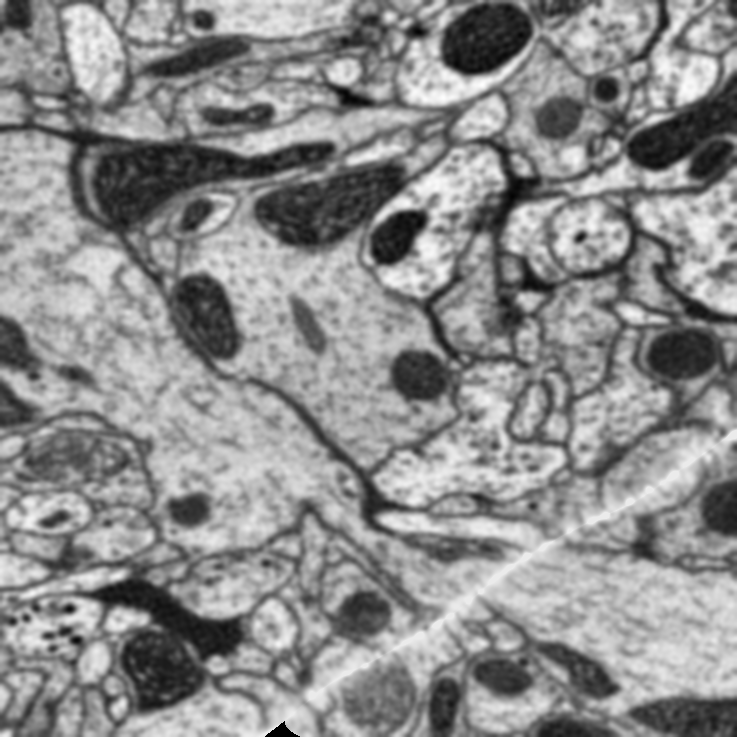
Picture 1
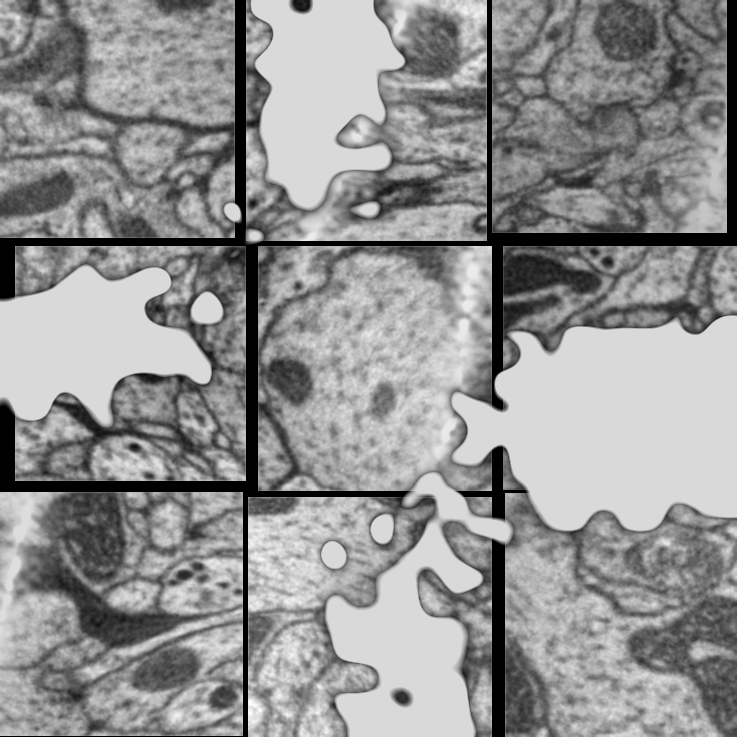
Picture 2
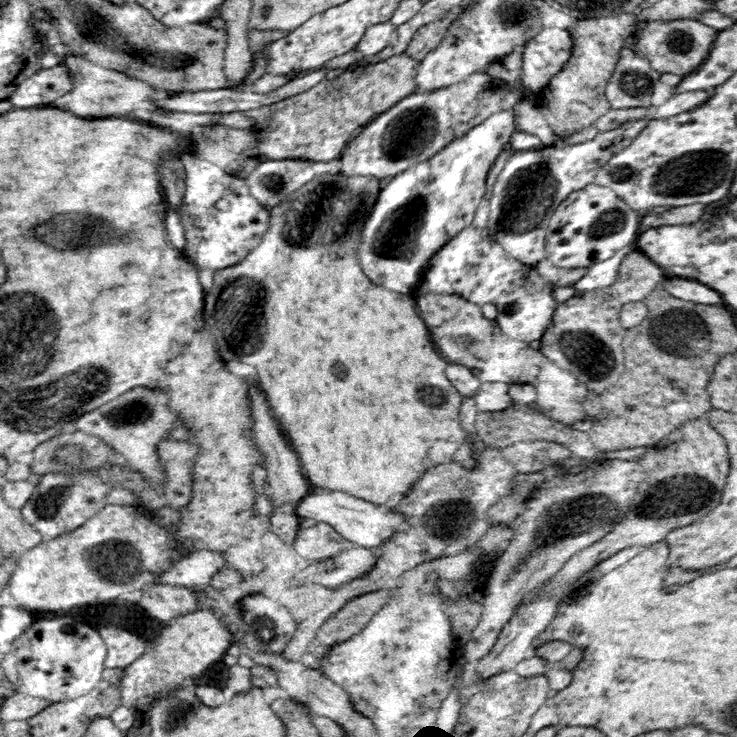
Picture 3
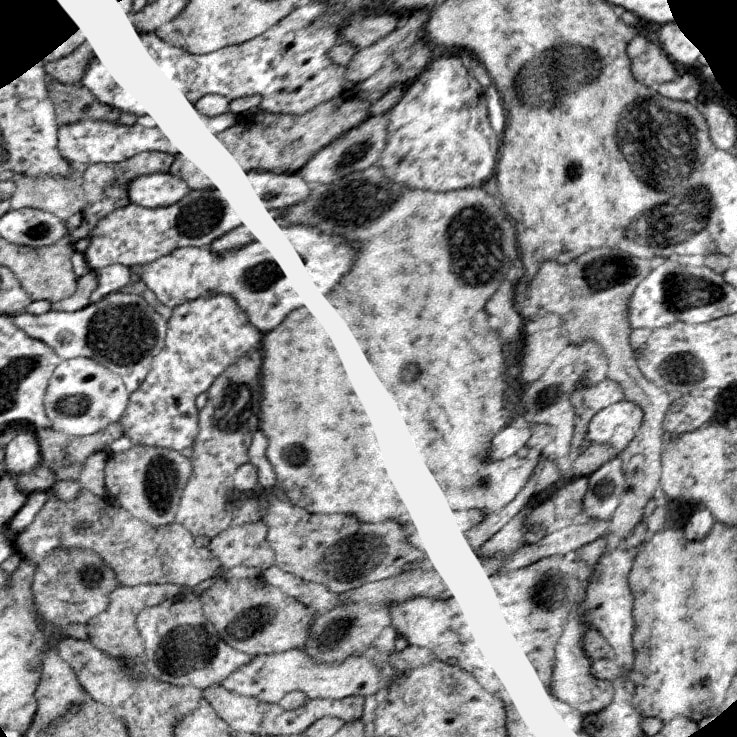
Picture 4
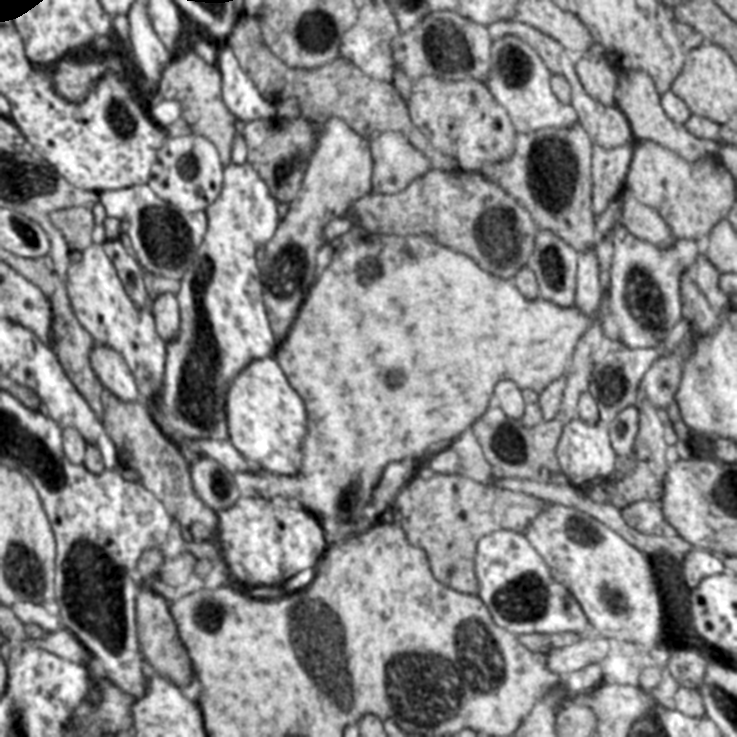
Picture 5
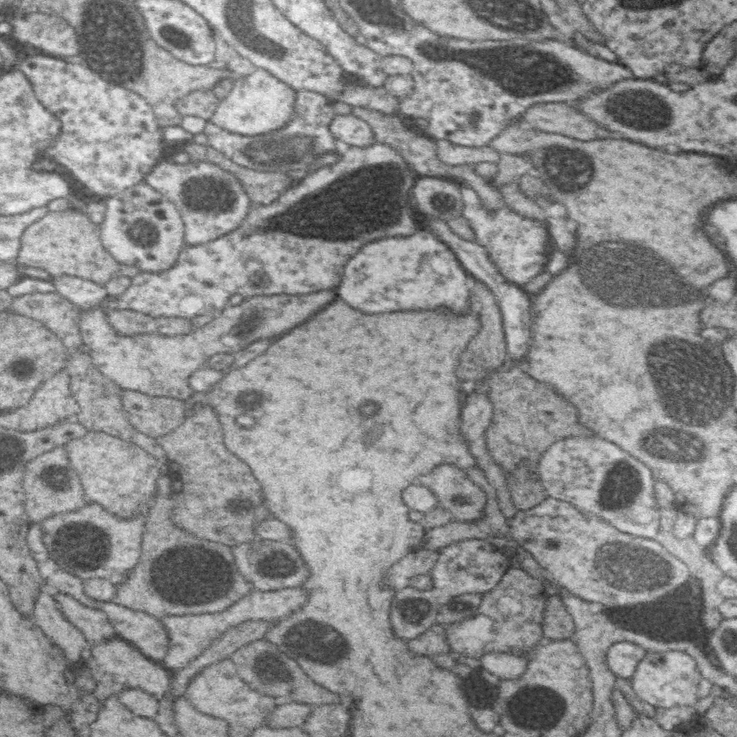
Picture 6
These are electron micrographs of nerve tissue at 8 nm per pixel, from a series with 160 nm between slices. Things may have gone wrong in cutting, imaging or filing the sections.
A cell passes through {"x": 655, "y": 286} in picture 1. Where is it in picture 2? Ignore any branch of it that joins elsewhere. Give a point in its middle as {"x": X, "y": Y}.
{"x": 62, "y": 460}

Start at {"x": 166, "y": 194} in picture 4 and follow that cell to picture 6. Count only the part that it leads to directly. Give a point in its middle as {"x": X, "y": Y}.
{"x": 355, "y": 133}

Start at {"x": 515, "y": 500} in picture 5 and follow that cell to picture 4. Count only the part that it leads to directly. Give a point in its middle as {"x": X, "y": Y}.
{"x": 590, "y": 295}

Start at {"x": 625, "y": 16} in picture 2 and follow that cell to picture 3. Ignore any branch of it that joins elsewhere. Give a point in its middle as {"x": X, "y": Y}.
{"x": 399, "y": 673}

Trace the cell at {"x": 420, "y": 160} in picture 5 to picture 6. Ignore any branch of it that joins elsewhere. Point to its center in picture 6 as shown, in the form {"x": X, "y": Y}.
{"x": 155, "y": 416}

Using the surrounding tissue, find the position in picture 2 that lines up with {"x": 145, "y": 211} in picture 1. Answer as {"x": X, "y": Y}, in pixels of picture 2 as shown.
{"x": 44, "y": 33}

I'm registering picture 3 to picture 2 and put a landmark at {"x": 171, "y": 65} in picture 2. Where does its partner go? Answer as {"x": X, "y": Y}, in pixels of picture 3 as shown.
{"x": 52, "y": 162}

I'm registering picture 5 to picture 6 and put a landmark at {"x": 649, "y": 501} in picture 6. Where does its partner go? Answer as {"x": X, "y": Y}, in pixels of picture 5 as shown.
{"x": 541, "y": 619}

